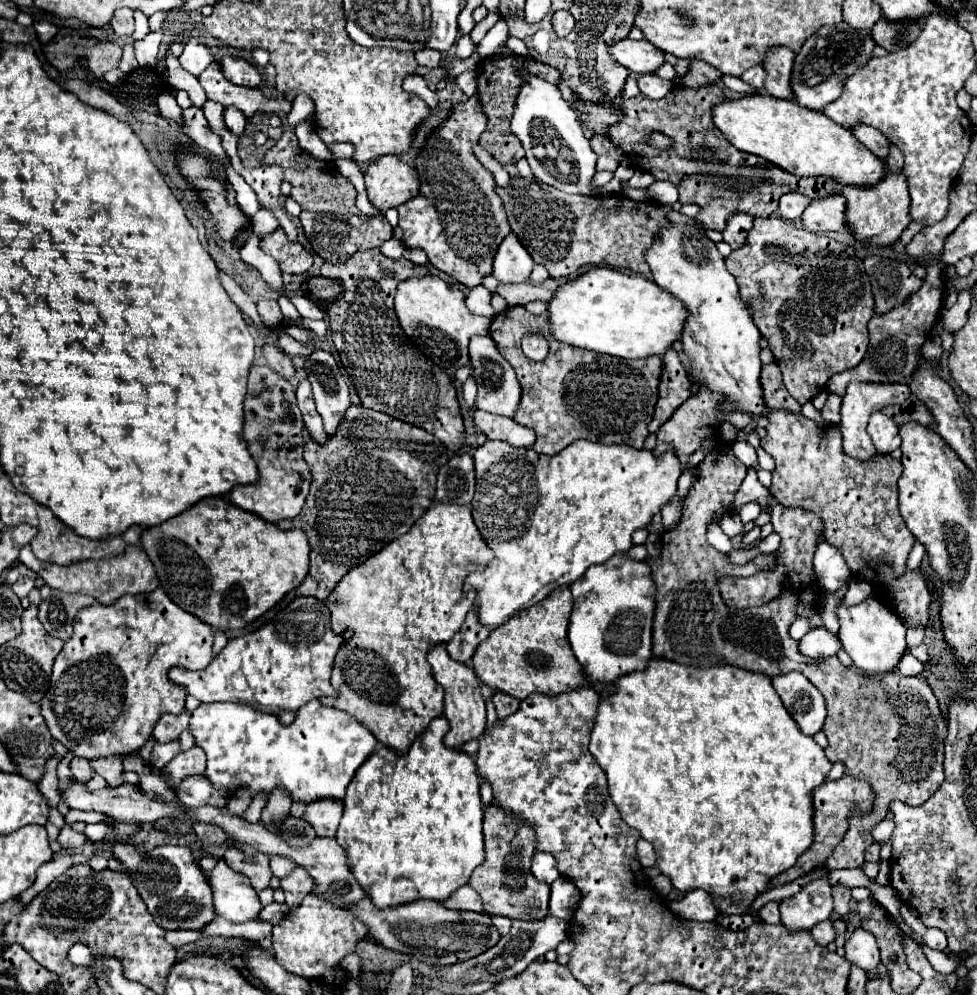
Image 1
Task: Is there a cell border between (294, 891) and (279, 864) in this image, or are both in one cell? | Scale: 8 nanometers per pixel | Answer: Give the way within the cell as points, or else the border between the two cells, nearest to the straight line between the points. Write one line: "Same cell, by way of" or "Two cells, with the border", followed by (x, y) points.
Two cells, with the border (281, 879), (284, 879), (286, 876), (289, 876), (294, 871), (294, 868), (297, 868), (298, 866)

